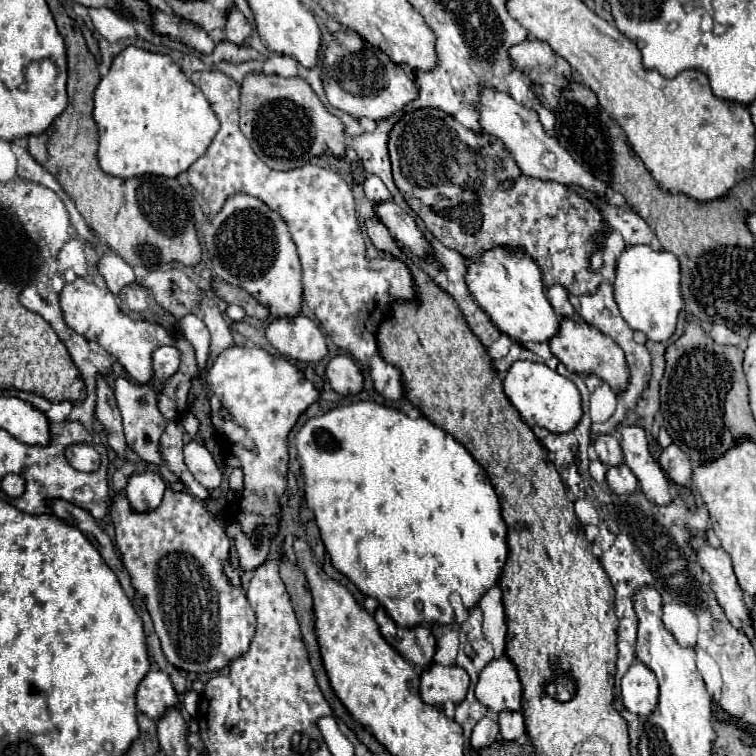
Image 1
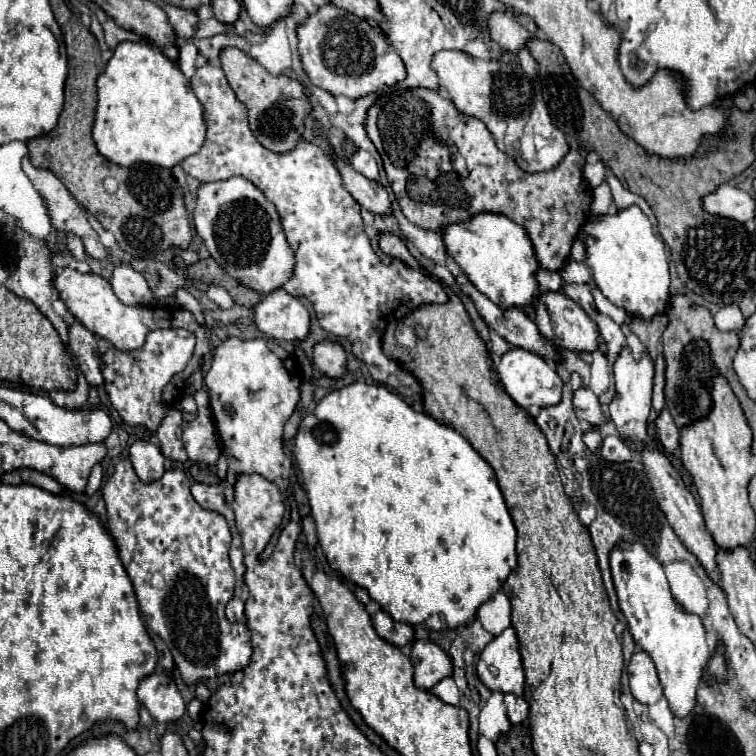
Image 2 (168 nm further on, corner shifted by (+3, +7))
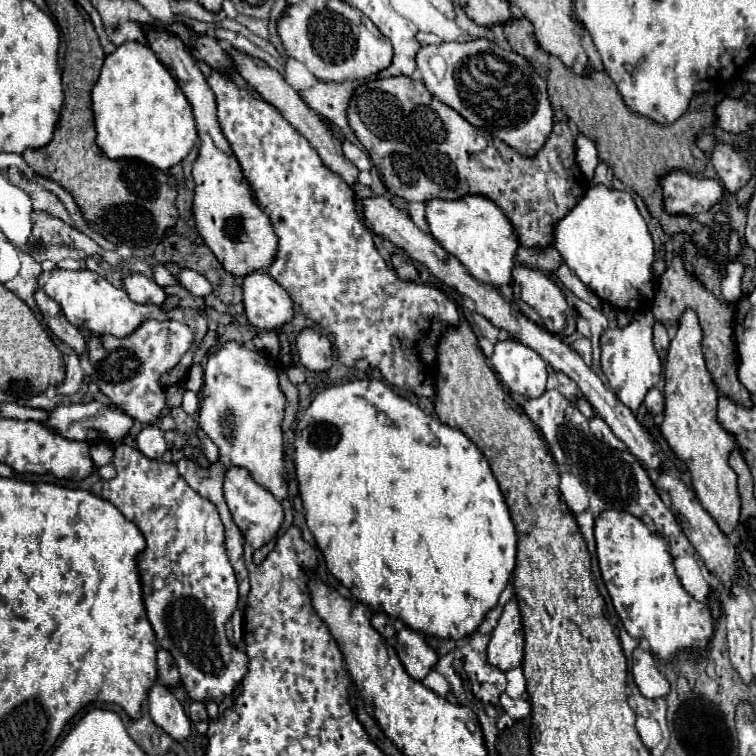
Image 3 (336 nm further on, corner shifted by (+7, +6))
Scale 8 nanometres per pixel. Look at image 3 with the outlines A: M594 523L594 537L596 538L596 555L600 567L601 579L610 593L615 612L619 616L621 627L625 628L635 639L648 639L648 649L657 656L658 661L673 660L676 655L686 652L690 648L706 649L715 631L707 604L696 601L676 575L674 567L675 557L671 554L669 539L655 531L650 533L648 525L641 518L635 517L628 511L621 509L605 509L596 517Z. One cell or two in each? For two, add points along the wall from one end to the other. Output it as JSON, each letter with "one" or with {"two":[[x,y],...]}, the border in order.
{"A":"one"}

